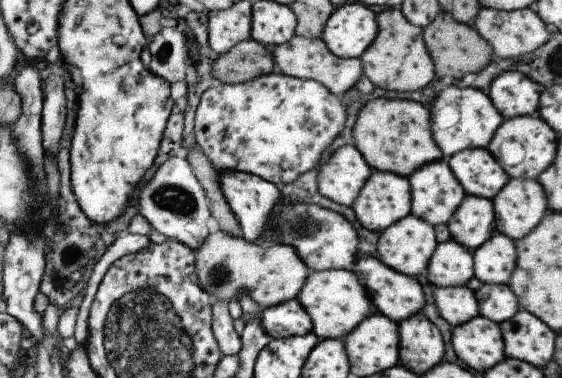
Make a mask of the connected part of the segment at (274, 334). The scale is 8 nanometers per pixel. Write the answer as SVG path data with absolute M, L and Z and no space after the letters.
M297 298L266 308L260 316L265 331L272 338L288 338L313 332L313 320Z

